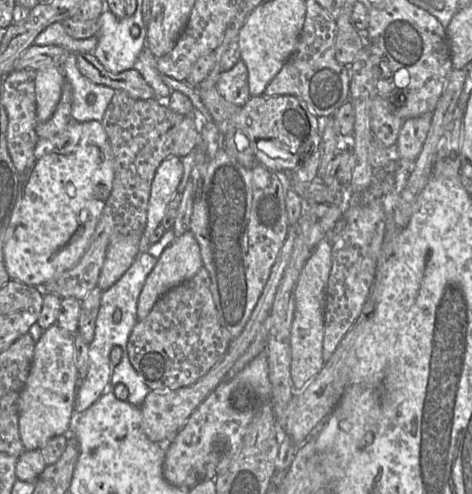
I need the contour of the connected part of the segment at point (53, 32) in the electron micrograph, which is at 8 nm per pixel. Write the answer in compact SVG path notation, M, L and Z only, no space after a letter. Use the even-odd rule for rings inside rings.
M55 21L47 25L40 32L34 42L39 45L59 45L71 52L94 52L98 40L96 35L84 38L75 38L67 33L63 21Z

